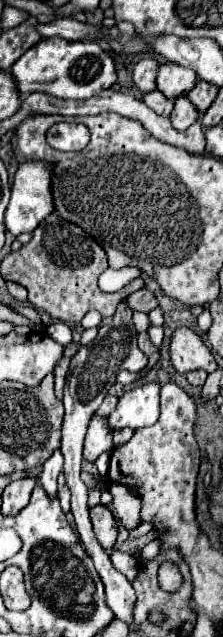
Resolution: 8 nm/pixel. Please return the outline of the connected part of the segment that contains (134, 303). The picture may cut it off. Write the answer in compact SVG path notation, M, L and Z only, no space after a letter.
M142 288L142 290L138 290L136 294L130 294L130 296L128 296L128 306L130 306L132 310L146 312L146 310L156 308L158 302L156 302L156 298L154 298L154 294L152 294L150 290Z

